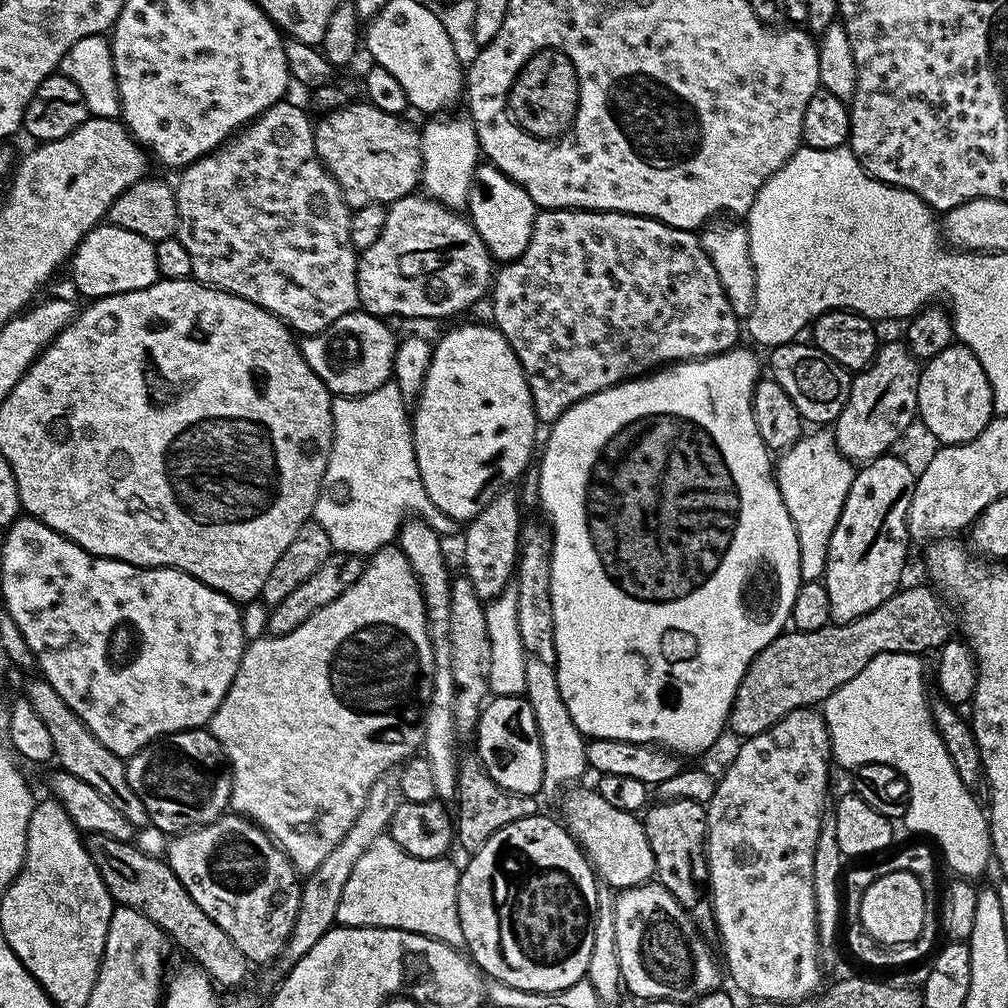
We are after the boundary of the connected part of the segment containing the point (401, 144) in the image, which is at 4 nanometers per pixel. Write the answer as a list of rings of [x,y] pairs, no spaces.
[[[348,102],[341,108],[333,108],[321,115],[321,120],[315,125],[316,149],[320,161],[327,168],[328,173],[338,182],[344,199],[353,209],[361,208],[366,204],[380,204],[387,206],[393,200],[403,196],[413,195],[417,191],[422,166],[420,153],[420,132],[417,125],[407,124],[403,115],[386,114],[375,108],[373,104]]]

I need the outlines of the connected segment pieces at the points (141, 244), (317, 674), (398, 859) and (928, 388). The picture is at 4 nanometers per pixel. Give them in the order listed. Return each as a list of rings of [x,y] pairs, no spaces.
[[[101,222],[89,230],[70,257],[72,280],[84,298],[113,296],[123,292],[142,290],[161,279],[156,257],[156,244],[134,234],[134,230],[122,230],[111,222]]]
[[[381,546],[365,563],[364,572],[358,582],[354,582],[354,586],[350,586],[350,590],[346,590],[342,598],[334,598],[330,606],[322,606],[322,610],[318,610],[314,618],[306,618],[306,622],[302,622],[302,626],[298,626],[298,630],[290,634],[263,635],[245,647],[238,670],[234,674],[234,682],[212,716],[210,731],[214,739],[224,747],[227,767],[232,769],[231,811],[255,821],[258,827],[263,828],[283,848],[297,873],[309,874],[342,842],[350,826],[354,825],[375,780],[388,769],[403,765],[423,745],[424,711],[432,693],[434,667],[434,654],[428,633],[428,614],[420,583],[406,554],[399,546]]]
[[[383,835],[371,843],[346,881],[339,899],[335,923],[345,928],[401,928],[417,932],[440,940],[452,948],[464,948],[464,935],[462,926],[458,922],[458,906],[456,905],[456,887],[460,881],[460,872],[451,864],[451,859],[423,860],[414,858],[394,842],[390,835]]]
[[[954,342],[942,354],[934,354],[920,369],[917,400],[918,420],[945,444],[965,444],[994,419],[992,387],[982,370],[982,362],[965,344]]]

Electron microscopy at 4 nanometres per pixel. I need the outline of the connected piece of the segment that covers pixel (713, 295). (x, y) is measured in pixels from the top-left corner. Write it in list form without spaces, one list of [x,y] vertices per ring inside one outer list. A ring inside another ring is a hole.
[[[553,208],[551,210],[540,210],[536,213],[536,220],[532,224],[532,233],[530,234],[530,242],[526,246],[526,250],[518,259],[507,261],[503,265],[504,268],[495,273],[494,283],[490,288],[490,300],[492,296],[492,316],[495,327],[499,328],[500,333],[506,338],[506,342],[510,342],[510,346],[514,350],[514,354],[518,358],[518,362],[524,371],[526,382],[530,386],[530,394],[532,395],[532,405],[536,411],[537,421],[541,425],[551,426],[555,424],[556,419],[567,410],[572,408],[578,402],[582,402],[586,398],[590,398],[594,394],[598,394],[607,388],[613,388],[615,384],[622,384],[626,380],[634,380],[643,377],[645,374],[651,373],[653,370],[659,369],[661,366],[671,366],[677,362],[686,360],[705,360],[708,356],[717,356],[730,349],[737,347],[741,343],[740,332],[742,336],[742,324],[740,317],[734,314],[733,307],[730,305],[729,299],[726,298],[725,290],[718,279],[718,274],[714,269],[714,262],[710,262],[710,258],[706,254],[705,248],[702,246],[699,235],[695,231],[686,228],[675,228],[669,224],[662,223],[661,220],[655,220],[649,216],[632,216],[629,212],[589,212],[587,210],[565,210],[562,208]]]

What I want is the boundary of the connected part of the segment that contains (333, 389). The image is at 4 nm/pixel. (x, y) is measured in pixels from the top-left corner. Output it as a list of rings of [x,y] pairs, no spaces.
[[[363,310],[347,312],[326,330],[305,335],[299,341],[300,353],[333,397],[365,396],[393,379],[398,336],[388,324],[387,319]]]

